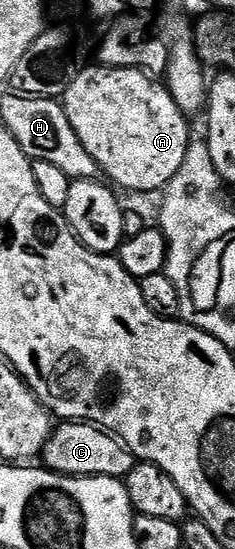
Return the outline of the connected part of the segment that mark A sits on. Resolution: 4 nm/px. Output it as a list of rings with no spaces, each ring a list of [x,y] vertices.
[[[90,67],[84,73],[76,72],[72,76],[66,95],[61,99],[77,139],[93,155],[108,182],[114,183],[120,190],[132,189],[135,193],[151,193],[154,189],[166,190],[167,184],[177,175],[185,163],[185,155],[193,140],[191,129],[187,126],[188,114],[180,111],[166,84],[152,79],[139,69],[108,69]]]

